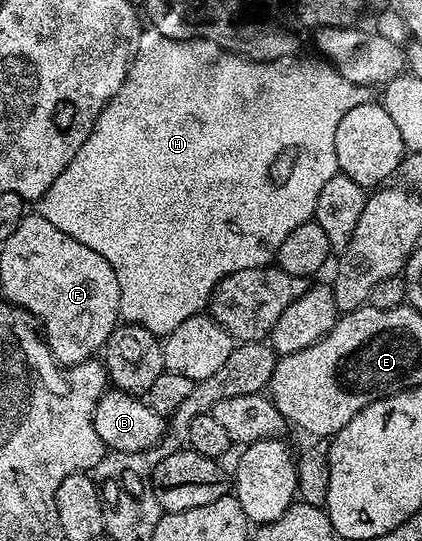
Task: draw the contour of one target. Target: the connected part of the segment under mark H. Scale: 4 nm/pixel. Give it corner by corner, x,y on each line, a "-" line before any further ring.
154,30
140,31
139,45
135,47
131,57
131,65
121,90
117,90
117,94
113,94
113,98
103,107
89,138
85,138
81,150
77,150
77,154
73,154
73,162
69,162
69,166
65,166
65,170
61,170
61,174
57,174
57,182
53,182
53,186
49,186
49,190
45,190
45,194
37,202
38,215
53,222
53,226
57,226
57,230
61,230
61,234
69,234
69,238
77,238
77,242
81,242
81,246
89,246
89,250
97,250
97,254
101,254
101,258
105,258
105,262
109,262
109,266
113,266
113,274
117,274
117,286
121,290
119,314
126,323
136,324
149,330
154,336
166,338
173,330
177,330
177,326
181,326
181,322
185,322
185,318
198,316
208,307
213,290
226,276
237,270
268,267
278,257
281,242
285,242
285,238
289,238
289,234
293,234
293,230
297,230
297,226
308,223
314,217
317,198
321,195
321,186
325,186
325,182
329,182
329,178
333,178
339,172
337,150
335,149
337,126
341,123
341,118
345,118
345,114
349,114
349,110
353,110
353,106
368,103
372,99
373,92
371,88
362,88
349,82
336,68
332,68
326,62
320,62
318,59
315,59
316,61
295,59
253,60
244,58
234,51
228,50
224,45
215,44
211,40
174,40

